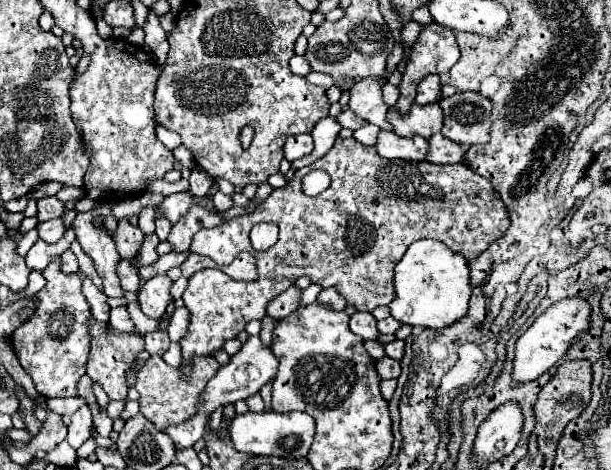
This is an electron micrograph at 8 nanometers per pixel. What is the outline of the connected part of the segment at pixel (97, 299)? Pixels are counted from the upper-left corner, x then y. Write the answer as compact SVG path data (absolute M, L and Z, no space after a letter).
M82 276L82 294L86 296L86 300L88 300L88 304L90 304L90 312L96 314L96 320L108 322L110 306L106 304L106 296L104 296L104 292L98 290L86 276Z

